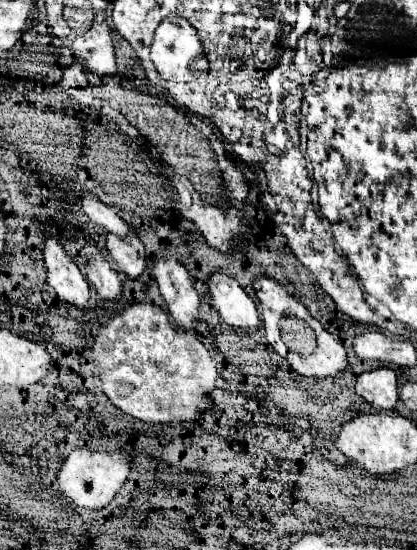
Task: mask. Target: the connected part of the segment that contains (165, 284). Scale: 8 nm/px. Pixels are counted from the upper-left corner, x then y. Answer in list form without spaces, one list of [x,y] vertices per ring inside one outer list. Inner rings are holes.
[[[164,250],[156,254],[154,278],[176,326],[180,326],[184,332],[196,330],[200,324],[200,296],[188,270]]]

